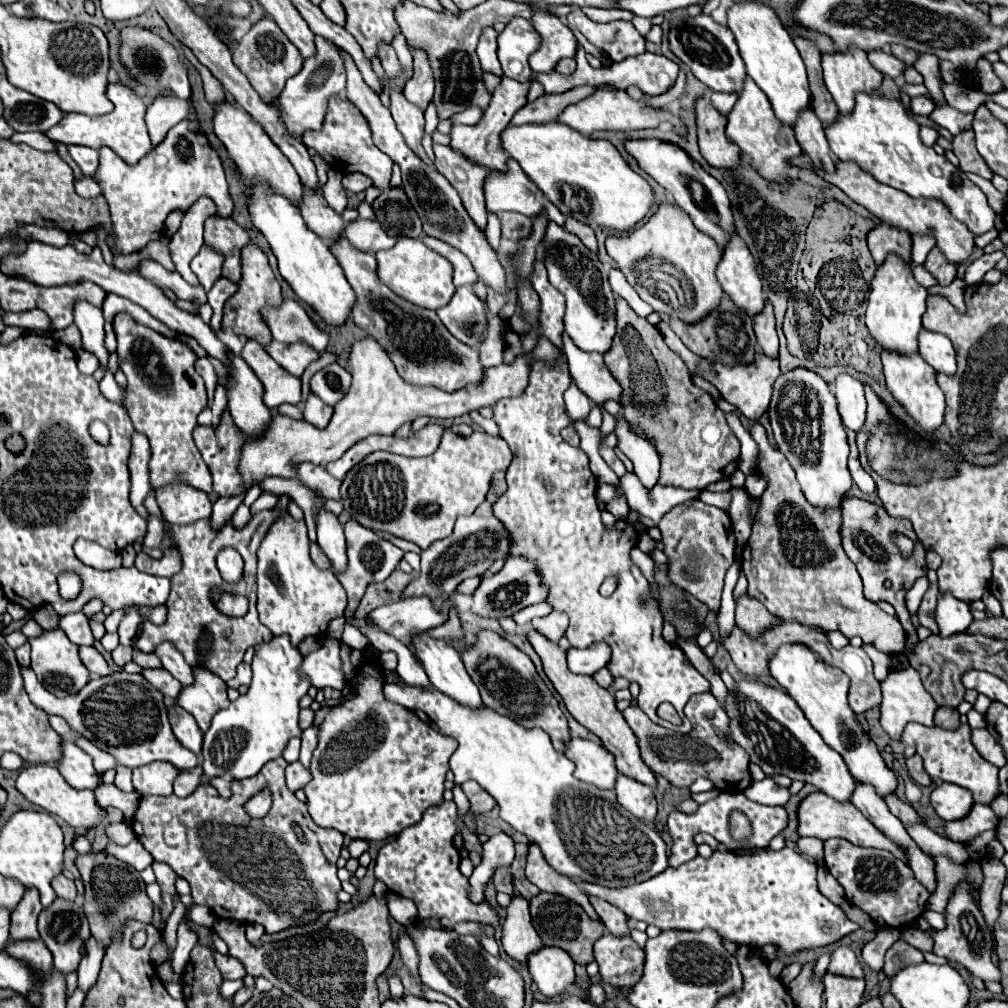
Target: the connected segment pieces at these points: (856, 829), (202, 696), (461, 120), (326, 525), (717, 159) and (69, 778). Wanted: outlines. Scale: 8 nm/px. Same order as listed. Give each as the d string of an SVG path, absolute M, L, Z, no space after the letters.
M822 792L810 794L800 804L800 808L798 808L798 834L800 836L818 836L822 840L838 836L838 838L844 838L856 846L870 846L870 848L888 850L894 856L900 856L902 862L906 862L906 852L902 852L902 848L898 848L898 844L894 844L894 840L886 838L884 832L878 832L878 828L874 828L874 824L870 824L870 820L858 808L854 808L850 802L836 802L834 798L822 794Z
M194 668L194 684L192 686L186 686L180 696L178 696L178 704L190 712L196 722L198 722L198 728L202 732L206 732L210 728L210 720L212 716L226 708L230 704L228 700L228 694L226 694L226 684L216 676L212 674L210 670L206 668Z
M468 106L464 112L452 116L452 124L476 124L478 117L482 117L483 111L477 106Z
M324 504L318 508L316 514L316 532L318 532L318 546L328 556L334 570L346 568L346 540L344 540L344 526L340 524L338 516L328 512Z
M698 98L694 110L702 156L714 168L736 168L740 164L740 148L726 136L726 116L706 98Z
M62 742L62 760L56 764L56 768L60 770L62 778L78 790L94 790L98 786L98 776L90 756L86 756L86 752L82 752L74 742Z

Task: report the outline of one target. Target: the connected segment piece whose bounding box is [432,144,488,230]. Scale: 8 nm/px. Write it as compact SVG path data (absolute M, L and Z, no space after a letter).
M434 144L434 166L436 170L448 178L448 182L456 188L462 198L462 206L478 224L478 228L486 228L486 200L484 200L484 180L488 176L486 168L470 164L462 154L454 152L448 146Z

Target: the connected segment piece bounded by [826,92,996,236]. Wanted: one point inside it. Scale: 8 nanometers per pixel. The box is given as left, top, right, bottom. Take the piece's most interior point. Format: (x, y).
(879, 135)

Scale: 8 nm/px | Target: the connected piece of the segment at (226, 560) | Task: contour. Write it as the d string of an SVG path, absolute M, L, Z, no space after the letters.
M222 548L216 556L218 570L226 582L238 582L242 578L242 556L234 548Z

